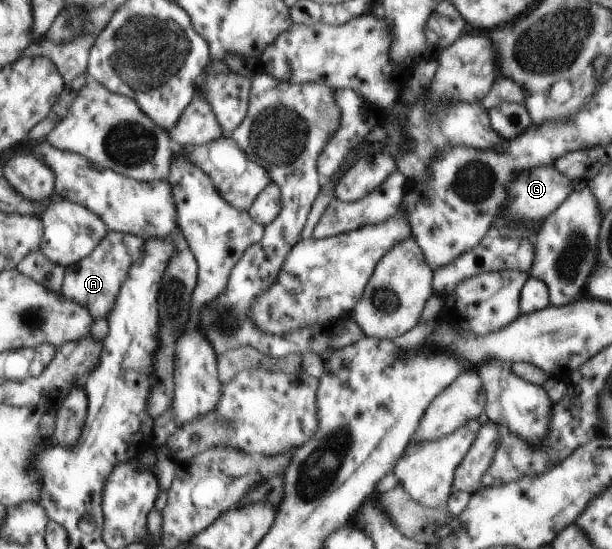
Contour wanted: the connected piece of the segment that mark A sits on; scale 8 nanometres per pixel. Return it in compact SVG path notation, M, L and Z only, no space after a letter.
M109 231L105 240L89 257L66 269L62 293L67 299L85 306L93 315L94 322L108 320L131 267L140 257L145 256L146 243L145 239L132 233Z

